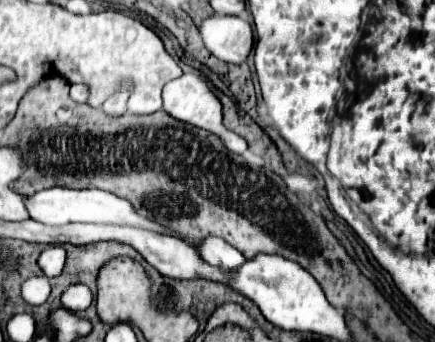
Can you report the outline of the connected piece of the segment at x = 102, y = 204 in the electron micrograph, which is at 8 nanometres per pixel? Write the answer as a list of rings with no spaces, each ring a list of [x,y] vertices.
[[[52,187],[38,191],[36,195],[24,197],[24,205],[28,209],[30,219],[44,223],[44,225],[68,225],[68,223],[110,223],[110,225],[134,225],[150,231],[160,231],[160,235],[172,235],[180,237],[174,229],[160,225],[154,219],[148,219],[144,215],[138,215],[134,207],[122,199],[112,195],[110,191],[102,189],[64,189],[64,187]]]

